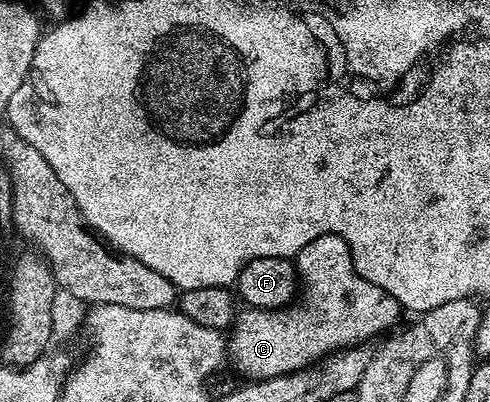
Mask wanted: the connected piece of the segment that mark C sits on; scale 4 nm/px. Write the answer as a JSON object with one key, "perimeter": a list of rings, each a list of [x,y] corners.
{"perimeter":[[[319,236],[314,238],[294,257],[294,267],[298,277],[299,296],[293,310],[244,310],[232,323],[230,335],[226,340],[226,356],[245,377],[248,382],[269,380],[275,376],[285,376],[303,368],[311,368],[317,362],[331,357],[333,354],[357,346],[367,345],[375,336],[383,337],[400,320],[402,309],[400,303],[382,290],[382,286],[374,286],[374,282],[366,282],[354,270],[354,262],[350,254],[350,246],[337,236]]]}

